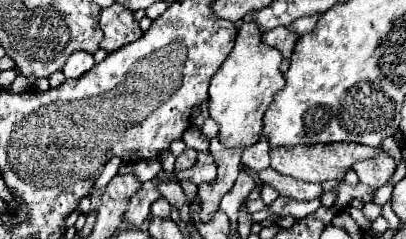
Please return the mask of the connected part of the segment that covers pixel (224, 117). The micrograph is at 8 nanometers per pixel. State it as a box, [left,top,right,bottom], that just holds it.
[208,23,284,149]

